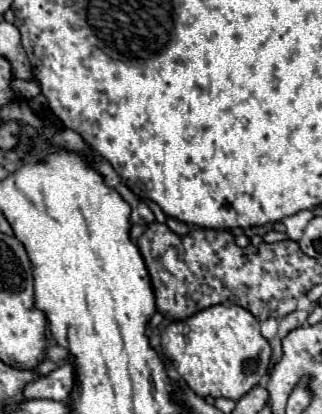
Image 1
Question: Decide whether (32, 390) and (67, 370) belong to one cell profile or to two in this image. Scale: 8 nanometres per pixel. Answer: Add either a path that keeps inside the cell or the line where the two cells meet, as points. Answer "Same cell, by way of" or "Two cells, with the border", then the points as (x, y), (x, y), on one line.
Same cell, by way of (49, 380)

